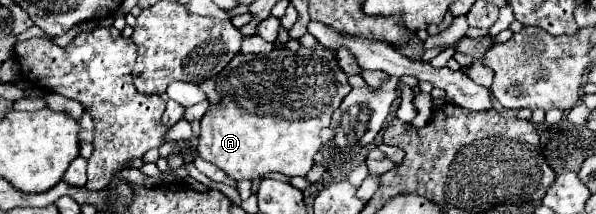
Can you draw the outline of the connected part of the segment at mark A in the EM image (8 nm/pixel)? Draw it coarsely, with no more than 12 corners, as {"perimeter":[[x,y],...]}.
{"perimeter":[[324,46],[238,54],[198,154],[306,176],[352,90]]}

